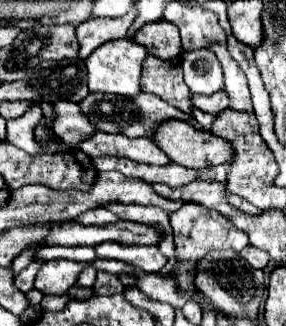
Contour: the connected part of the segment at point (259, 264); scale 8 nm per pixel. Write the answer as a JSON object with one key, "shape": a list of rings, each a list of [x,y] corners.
{"shape":[[[247,246],[245,250],[241,250],[241,256],[243,256],[245,260],[249,260],[249,264],[251,264],[253,268],[265,268],[265,266],[269,264],[269,254],[263,252],[263,250],[257,250],[257,248],[253,248],[253,246]]]}

